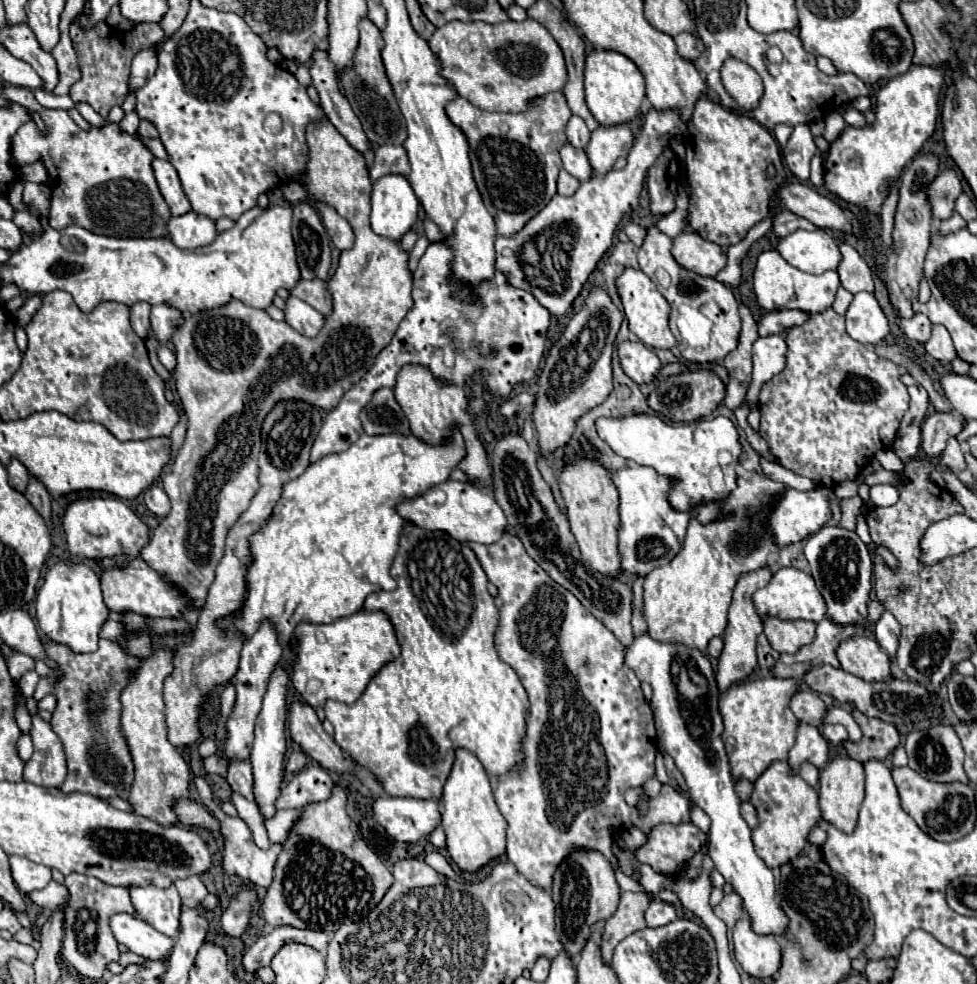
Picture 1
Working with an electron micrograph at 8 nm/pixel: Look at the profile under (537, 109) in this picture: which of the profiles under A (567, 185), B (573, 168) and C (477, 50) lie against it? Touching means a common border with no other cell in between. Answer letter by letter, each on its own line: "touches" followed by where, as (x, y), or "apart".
A: touches (556, 180)
B: touches (559, 155)
C: touches (506, 111)

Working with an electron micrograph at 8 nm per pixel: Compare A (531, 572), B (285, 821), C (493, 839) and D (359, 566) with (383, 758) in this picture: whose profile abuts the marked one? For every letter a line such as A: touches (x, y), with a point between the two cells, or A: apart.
A: touches (521, 684)
B: apart
C: touches (453, 763)
D: touches (389, 571)

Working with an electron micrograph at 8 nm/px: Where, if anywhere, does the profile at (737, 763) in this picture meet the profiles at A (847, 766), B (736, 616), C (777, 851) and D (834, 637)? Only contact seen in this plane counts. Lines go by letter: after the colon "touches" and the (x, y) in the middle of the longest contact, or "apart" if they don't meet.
A: apart
B: touches (735, 683)
C: touches (767, 768)
D: touches (786, 678)

